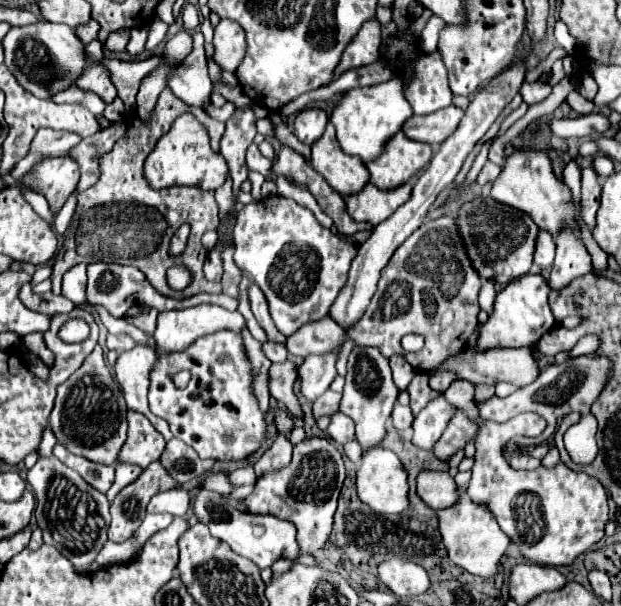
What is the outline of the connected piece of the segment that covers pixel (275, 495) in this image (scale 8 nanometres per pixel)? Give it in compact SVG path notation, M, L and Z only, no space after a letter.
M307 438L295 446L293 460L287 468L265 474L255 484L255 490L245 498L245 504L251 512L273 514L277 518L289 520L297 530L301 554L311 554L323 548L329 538L343 480L345 466L339 450L325 438Z

